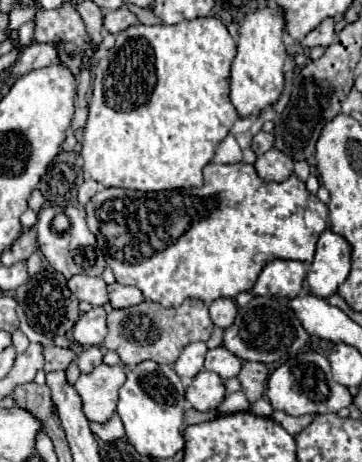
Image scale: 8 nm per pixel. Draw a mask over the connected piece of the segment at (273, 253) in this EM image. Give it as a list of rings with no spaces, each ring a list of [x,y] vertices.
[[[208,163],[204,169],[204,185],[202,187],[192,187],[192,189],[174,189],[174,191],[158,191],[158,193],[142,193],[142,191],[132,191],[132,189],[102,189],[98,191],[88,203],[86,203],[86,221],[88,229],[98,241],[98,249],[106,257],[106,265],[112,267],[114,277],[122,285],[134,285],[138,287],[146,299],[156,301],[164,307],[176,307],[184,299],[194,297],[200,301],[214,301],[218,297],[230,297],[234,299],[242,291],[250,291],[256,283],[256,277],[264,269],[266,263],[274,259],[298,259],[302,263],[310,263],[314,259],[316,243],[320,233],[328,227],[328,207],[316,197],[306,191],[306,185],[296,177],[290,175],[284,183],[268,183],[258,177],[256,169],[252,165],[244,163],[232,163],[232,165],[222,165],[222,163]]]

